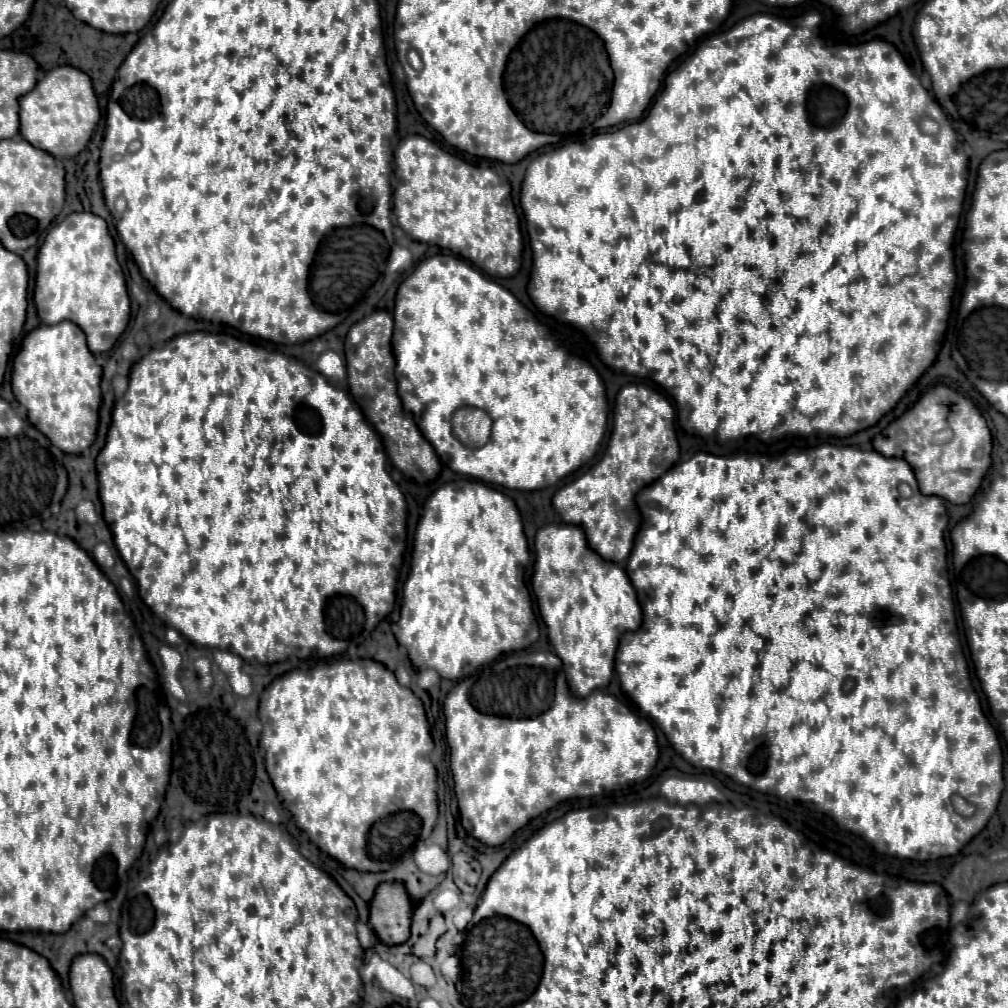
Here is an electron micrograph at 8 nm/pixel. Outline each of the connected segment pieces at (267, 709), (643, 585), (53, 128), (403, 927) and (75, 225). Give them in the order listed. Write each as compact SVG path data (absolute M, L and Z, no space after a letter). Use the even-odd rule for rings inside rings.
M353 659L353 661L335 661L335 663L323 663L313 669L295 669L287 675L277 677L259 697L259 719L263 723L263 733L259 739L259 747L265 751L265 765L269 779L279 795L281 801L285 801L285 807L289 809L295 825L305 831L321 851L325 851L329 857L337 859L347 869L355 869L361 873L377 873L377 871L389 871L395 867L403 857L413 853L415 843L419 841L421 833L423 839L429 837L435 819L437 819L437 775L435 767L431 763L431 751L433 751L433 739L429 735L429 723L425 717L423 703L413 695L409 687L403 687L397 683L393 671L385 669L381 663L373 659Z
M821 445L807 451L789 449L777 459L745 453L733 457L697 453L689 461L673 465L663 477L641 489L635 503L641 511L641 525L625 569L637 589L645 625L637 631L627 631L621 637L615 655L615 671L619 675L621 689L637 703L643 715L651 717L661 727L673 749L691 765L719 771L745 787L753 787L755 791L781 799L791 797L811 801L839 827L863 837L883 855L915 861L957 855L987 825L999 803L999 795L1003 791L1003 753L991 723L981 711L979 697L971 687L967 663L957 639L951 587L947 579L947 549L943 541L943 529L947 527L945 501L921 495L915 475L903 459L889 459L875 451L861 451L857 447ZM847 679L855 681L849 691L843 687ZM953 795L961 795L967 803L975 805L975 813L971 817L955 813L951 805ZM893 819L905 819L905 827L901 823L893 823Z
M69 65L55 67L45 73L35 85L35 89L21 97L19 103L21 137L33 147L51 153L53 157L75 157L79 151L83 151L99 121L97 97L93 93L89 75Z
M381 883L369 909L369 923L381 943L399 945L409 939L413 907L401 883Z
M71 213L47 233L37 253L33 303L37 317L47 325L61 321L79 325L87 335L91 353L105 353L115 345L129 323L131 303L121 265L115 257L115 243L101 217Z

